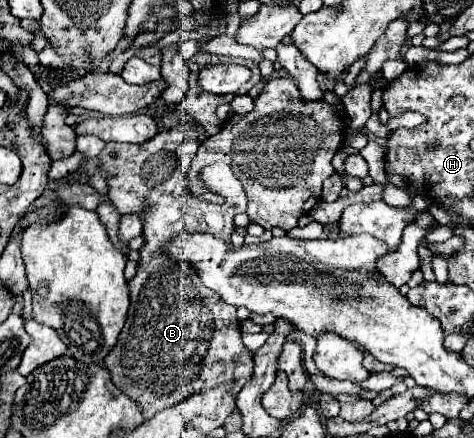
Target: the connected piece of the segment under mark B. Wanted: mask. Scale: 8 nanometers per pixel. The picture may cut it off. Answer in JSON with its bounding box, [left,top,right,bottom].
[97,112,253,420]

